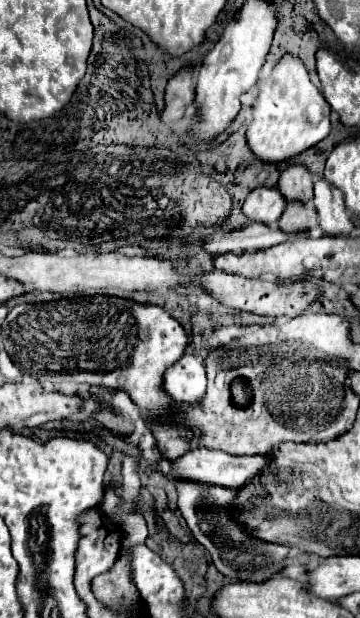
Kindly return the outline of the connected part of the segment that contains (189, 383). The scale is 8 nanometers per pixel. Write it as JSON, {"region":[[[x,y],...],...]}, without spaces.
{"region":[[[184,355],[162,375],[162,391],[176,403],[194,403],[206,391],[204,365],[194,355]]]}

